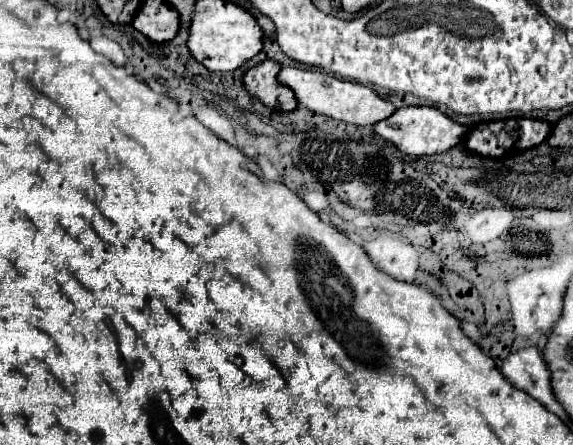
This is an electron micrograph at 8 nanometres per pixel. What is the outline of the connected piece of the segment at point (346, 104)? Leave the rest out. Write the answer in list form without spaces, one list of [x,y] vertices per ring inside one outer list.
[[[281,68],[279,72],[279,82],[283,82],[285,86],[289,86],[299,104],[307,106],[309,110],[335,118],[335,120],[343,120],[347,124],[355,124],[355,126],[373,126],[385,118],[389,118],[395,112],[395,106],[383,98],[377,96],[375,90],[371,90],[369,86],[361,86],[361,84],[353,84],[353,82],[343,82],[337,80],[325,72],[311,72],[311,70],[299,70],[299,68]]]

